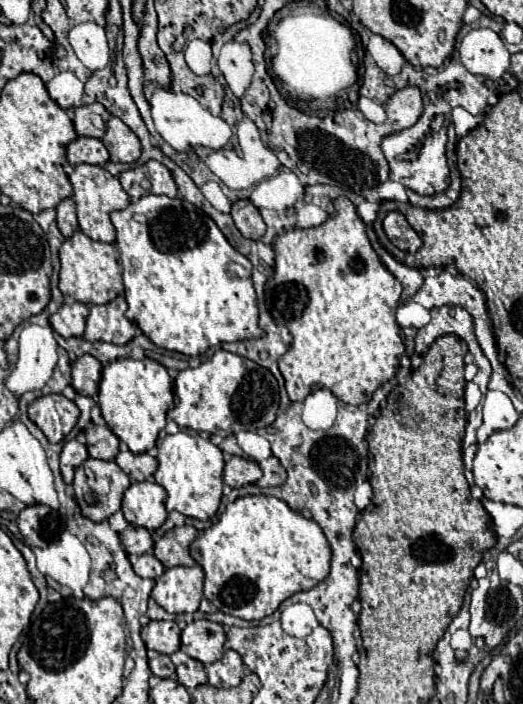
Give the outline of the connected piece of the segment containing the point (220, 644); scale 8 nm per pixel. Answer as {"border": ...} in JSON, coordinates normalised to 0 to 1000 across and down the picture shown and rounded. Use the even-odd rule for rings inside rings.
{"border":[[[373,879],[346,899],[346,922],[392,945],[411,942],[430,928],[430,896],[411,882]]]}

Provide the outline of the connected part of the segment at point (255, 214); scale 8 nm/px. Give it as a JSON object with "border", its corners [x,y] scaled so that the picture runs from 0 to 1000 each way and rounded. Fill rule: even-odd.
{"border":[[[476,283],[449,286],[446,297],[442,297],[442,308],[446,308],[453,325],[465,331],[465,337],[488,339],[488,342],[495,342],[503,337],[503,331],[507,331],[503,308],[499,308],[495,297],[484,294],[484,288]]]}

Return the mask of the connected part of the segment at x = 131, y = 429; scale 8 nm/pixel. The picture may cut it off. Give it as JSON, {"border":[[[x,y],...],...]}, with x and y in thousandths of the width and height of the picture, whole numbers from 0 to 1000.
{"border":[[[224,510],[197,524],[189,544],[189,578],[208,609],[235,626],[254,643],[277,643],[296,635],[304,612],[315,607],[319,584],[335,572],[331,538],[319,524],[293,510]]]}

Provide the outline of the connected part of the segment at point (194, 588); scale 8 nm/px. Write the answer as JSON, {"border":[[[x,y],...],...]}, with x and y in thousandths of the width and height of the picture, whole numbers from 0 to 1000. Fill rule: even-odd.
{"border":[[[327,805],[296,822],[289,848],[319,871],[373,871],[388,848],[392,814],[373,805]]]}

